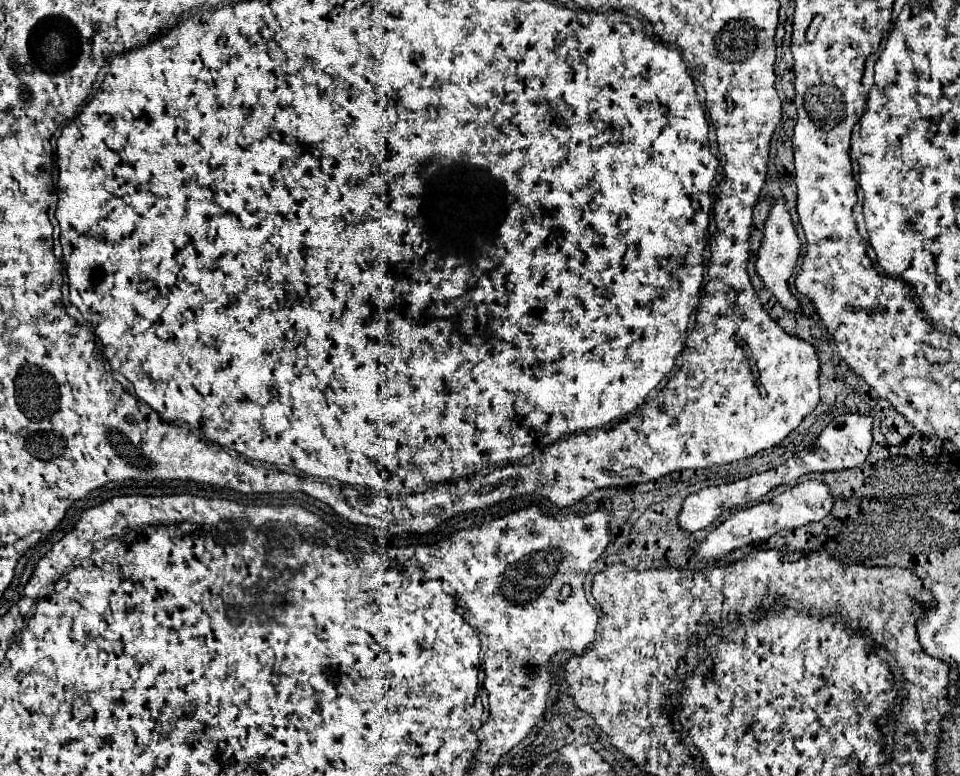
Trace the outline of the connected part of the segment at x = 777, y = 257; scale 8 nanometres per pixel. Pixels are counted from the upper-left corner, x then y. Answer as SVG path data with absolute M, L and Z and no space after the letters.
M780 197L770 213L768 213L768 219L764 223L764 237L762 237L762 245L758 249L758 259L756 259L756 273L760 275L760 279L764 281L764 285L770 289L770 293L780 301L780 305L784 309L790 309L790 311L798 311L798 299L790 293L788 289L788 277L792 275L794 271L794 265L796 265L796 259L798 259L798 253L800 253L800 239L796 235L796 229L792 225L792 217L790 217L790 211L788 211L788 205L786 205L786 199Z

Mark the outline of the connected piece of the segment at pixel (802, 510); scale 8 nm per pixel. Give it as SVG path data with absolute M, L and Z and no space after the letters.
M802 481L796 487L776 495L772 501L760 501L752 507L740 509L732 513L726 521L722 521L714 531L706 535L706 539L694 551L694 557L700 561L718 561L724 559L734 549L752 545L756 541L766 541L774 533L782 529L796 529L812 521L822 521L832 509L832 495L822 481Z

